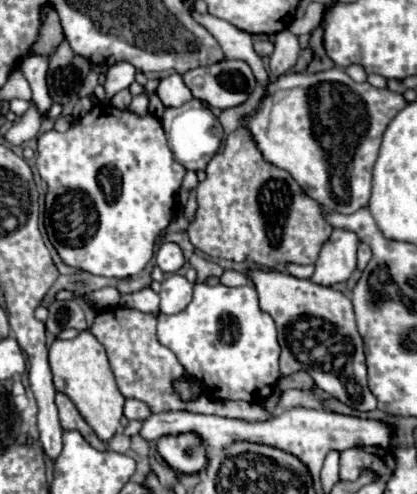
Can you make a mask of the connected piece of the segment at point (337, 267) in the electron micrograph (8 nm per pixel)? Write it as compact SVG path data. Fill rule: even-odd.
M335 228L331 238L321 248L311 282L321 286L333 286L345 282L351 276L351 272L357 268L357 258L355 258L357 246L359 246L359 236L355 232Z

